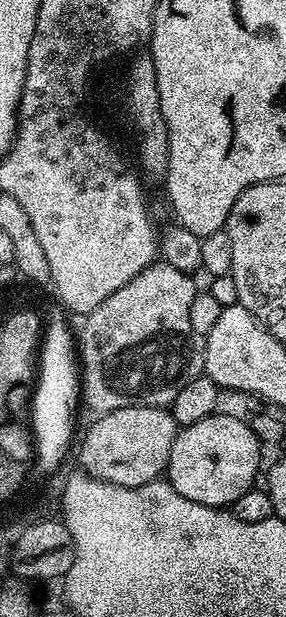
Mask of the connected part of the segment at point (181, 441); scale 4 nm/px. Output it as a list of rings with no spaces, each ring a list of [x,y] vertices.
[[[217,411],[198,423],[183,426],[174,439],[174,447],[170,447],[166,480],[178,495],[194,503],[231,507],[234,499],[246,495],[246,491],[257,484],[256,472],[260,469],[262,452],[260,440],[247,420],[239,421],[224,412]]]

